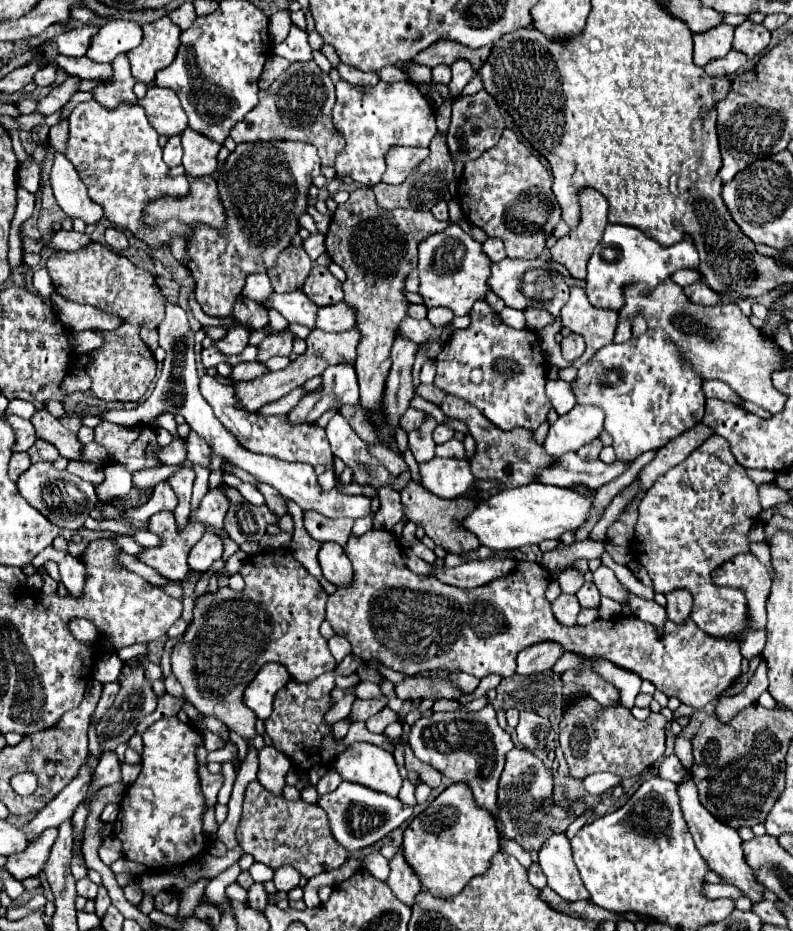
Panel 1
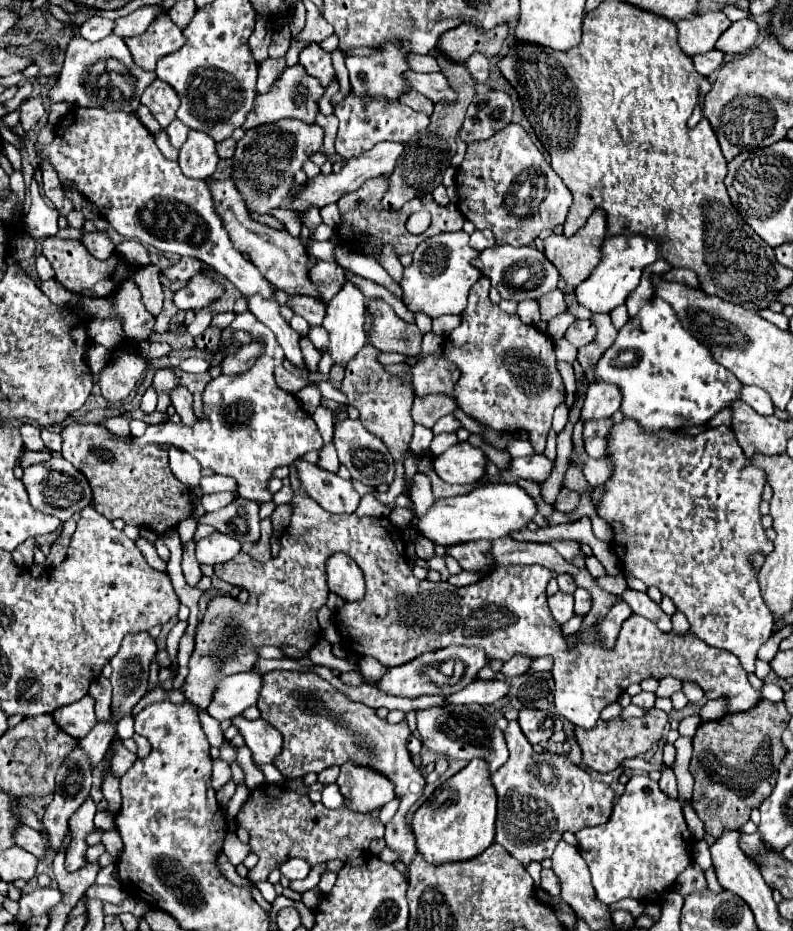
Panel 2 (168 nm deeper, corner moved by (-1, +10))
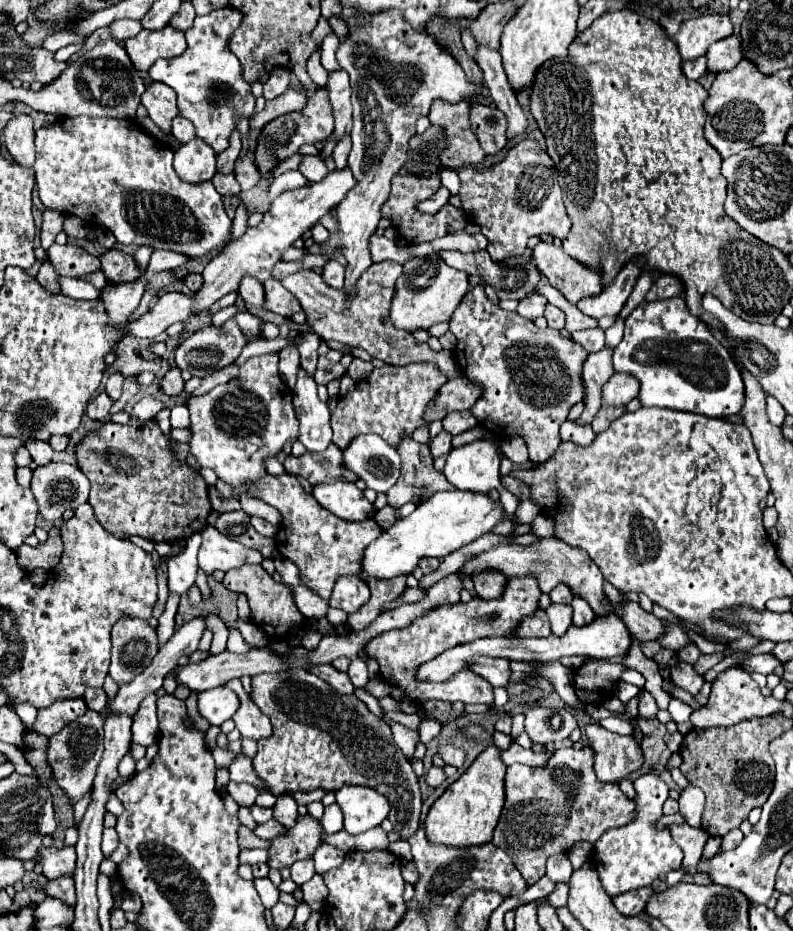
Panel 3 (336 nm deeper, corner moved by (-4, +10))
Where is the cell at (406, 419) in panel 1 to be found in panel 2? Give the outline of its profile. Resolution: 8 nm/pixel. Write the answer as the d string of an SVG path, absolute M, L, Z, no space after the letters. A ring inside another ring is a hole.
M429 394L425 398L417 396L413 402L411 416L413 416L415 424L433 428L441 416L451 414L455 408L457 408L457 404L445 394Z

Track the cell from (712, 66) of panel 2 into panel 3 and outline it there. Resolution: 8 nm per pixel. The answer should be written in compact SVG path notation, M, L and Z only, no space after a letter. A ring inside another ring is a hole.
M700 56L696 60L686 60L682 62L682 72L688 80L698 80L700 76L706 74L706 56Z

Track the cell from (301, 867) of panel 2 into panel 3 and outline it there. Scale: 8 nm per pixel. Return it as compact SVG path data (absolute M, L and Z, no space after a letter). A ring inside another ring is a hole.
M306 858L306 860L300 860L300 862L294 862L290 866L292 870L292 880L302 886L304 882L308 882L316 872L314 872L314 860L312 858Z

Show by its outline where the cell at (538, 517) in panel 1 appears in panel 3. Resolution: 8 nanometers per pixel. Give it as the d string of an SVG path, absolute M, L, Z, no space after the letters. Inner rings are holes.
M468 490L436 492L424 504L418 504L410 516L398 518L364 550L358 578L368 582L372 578L390 580L396 576L412 574L420 558L444 558L450 552L490 532L500 520L504 520L504 510L500 504L494 504L488 494L476 494Z

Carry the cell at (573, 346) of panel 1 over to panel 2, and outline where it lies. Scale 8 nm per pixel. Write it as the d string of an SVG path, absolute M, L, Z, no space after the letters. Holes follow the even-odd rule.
M575 320L575 322L569 326L565 338L567 338L575 348L581 348L581 346L589 344L589 342L595 338L595 326L593 326L589 320Z

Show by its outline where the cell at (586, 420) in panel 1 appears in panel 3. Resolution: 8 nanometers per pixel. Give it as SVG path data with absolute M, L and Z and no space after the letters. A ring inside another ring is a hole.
M614 374L608 384L602 388L602 404L608 406L626 406L640 392L640 380L632 374Z

